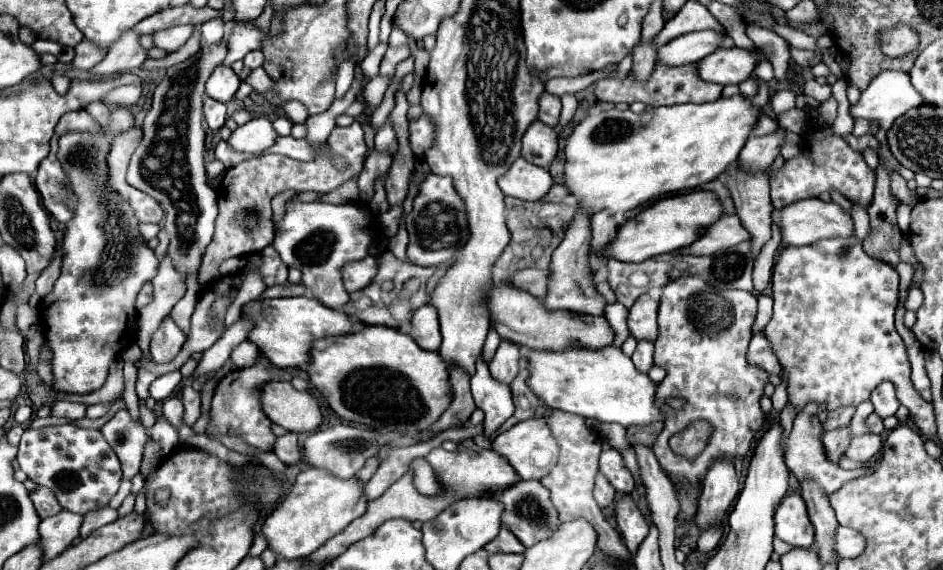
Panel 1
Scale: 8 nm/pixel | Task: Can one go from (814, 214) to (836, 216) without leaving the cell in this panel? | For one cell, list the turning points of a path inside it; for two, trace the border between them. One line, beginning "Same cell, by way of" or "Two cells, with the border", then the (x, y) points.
Same cell, by way of (825, 212)

